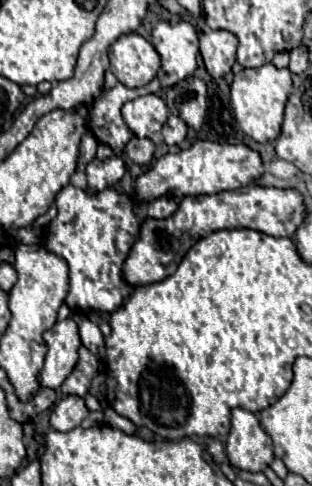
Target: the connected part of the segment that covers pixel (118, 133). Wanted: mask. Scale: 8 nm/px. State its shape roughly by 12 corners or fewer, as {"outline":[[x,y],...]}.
{"outline":[[158,80],[142,88],[116,84],[102,90],[88,110],[96,140],[122,154],[132,132],[120,108],[158,90]]}

